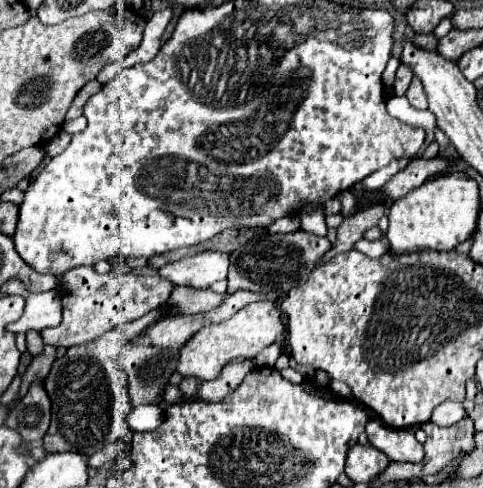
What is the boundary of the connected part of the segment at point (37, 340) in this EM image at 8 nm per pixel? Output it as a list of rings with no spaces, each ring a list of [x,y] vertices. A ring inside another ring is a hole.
[[[29,331],[27,333],[27,349],[31,355],[39,355],[41,349],[43,349],[43,339],[37,331]]]

